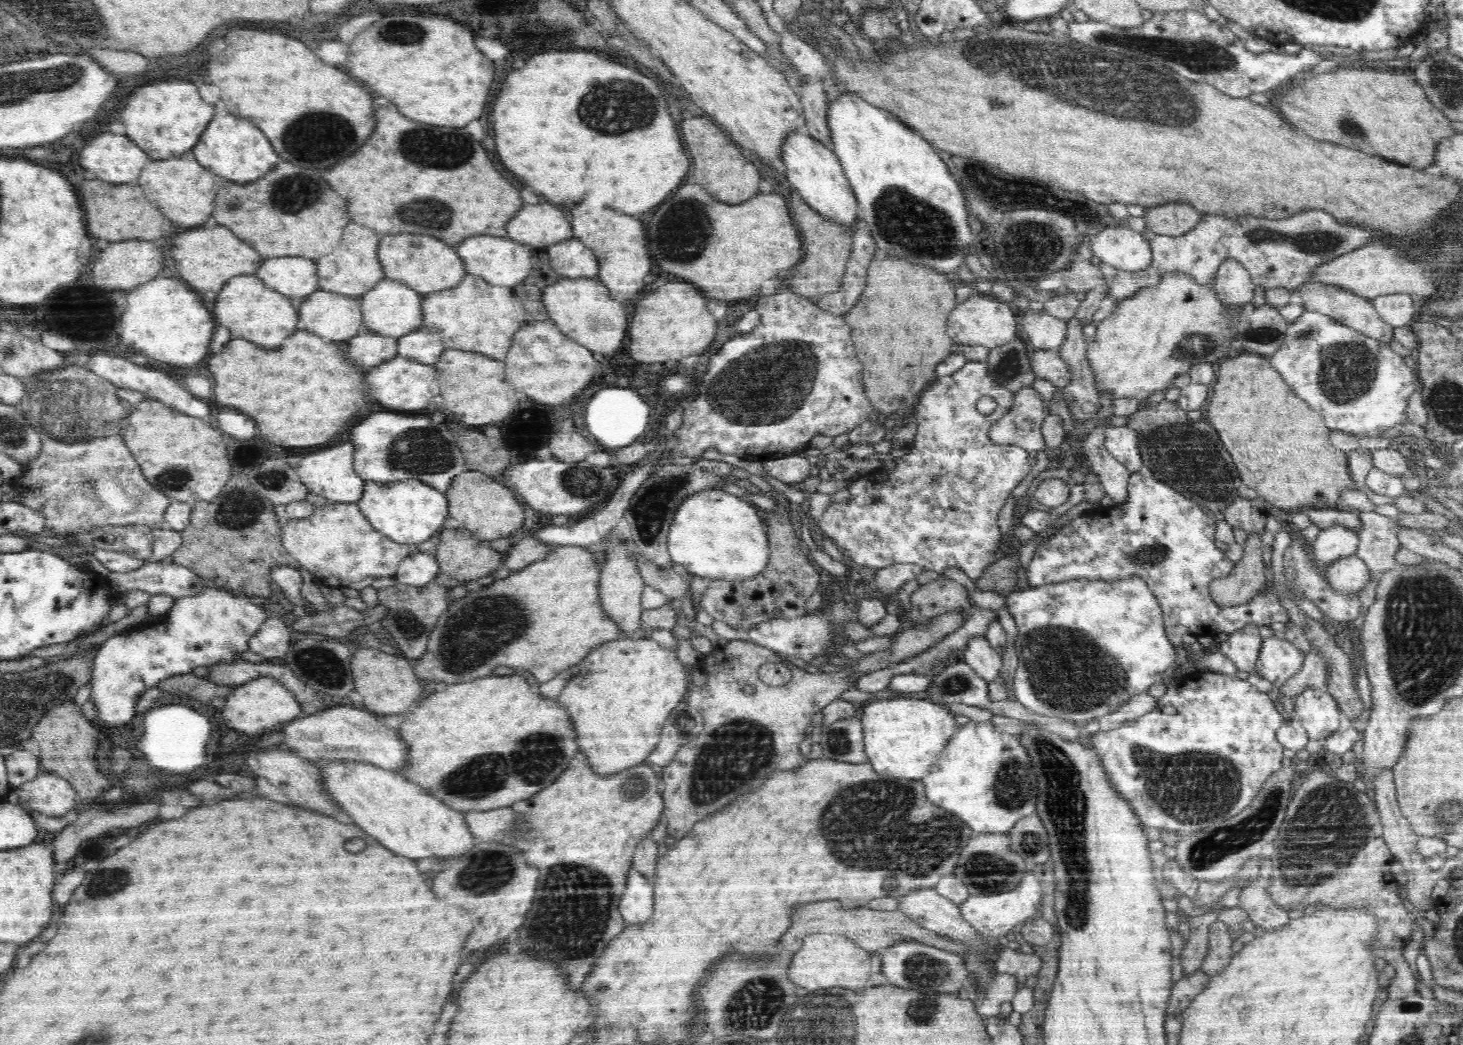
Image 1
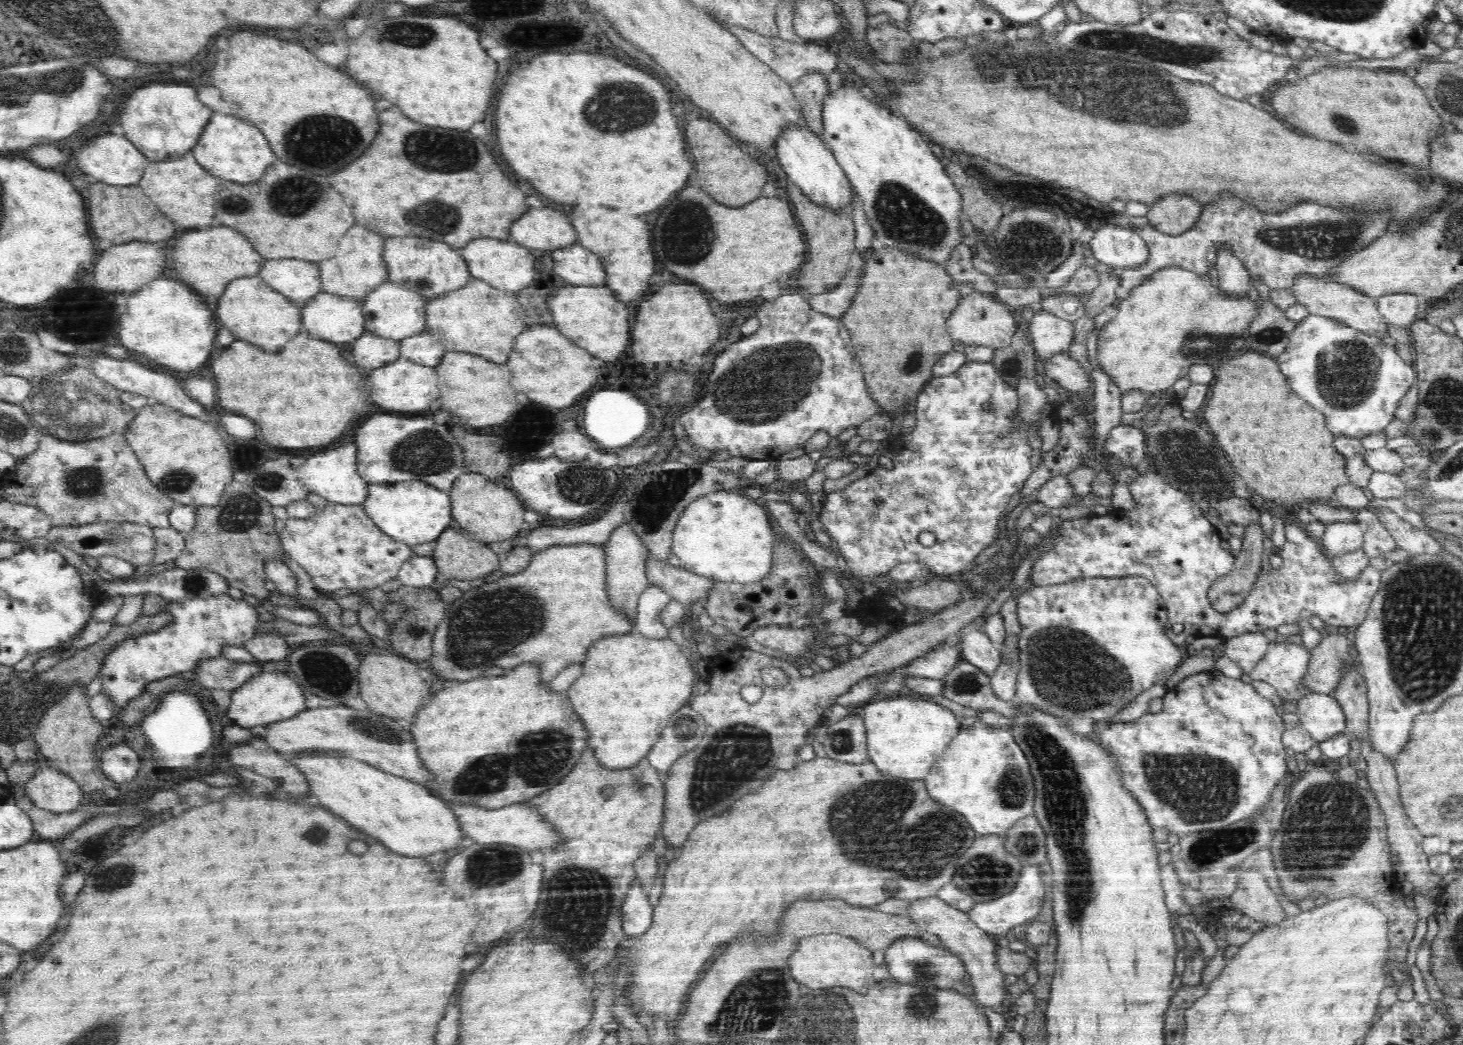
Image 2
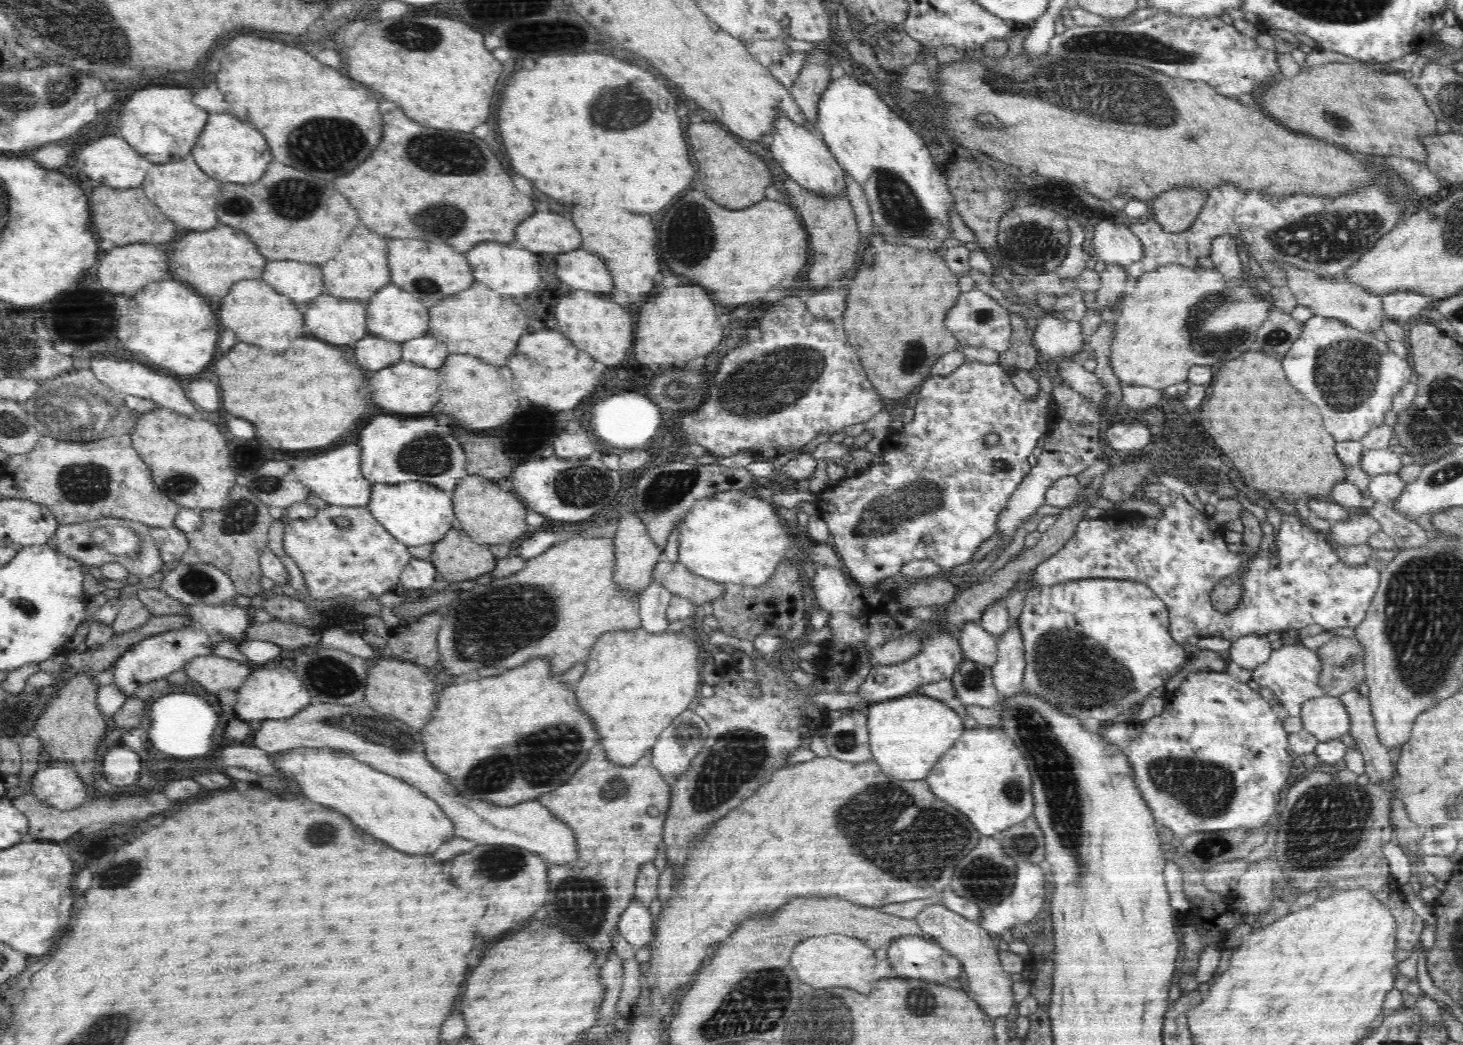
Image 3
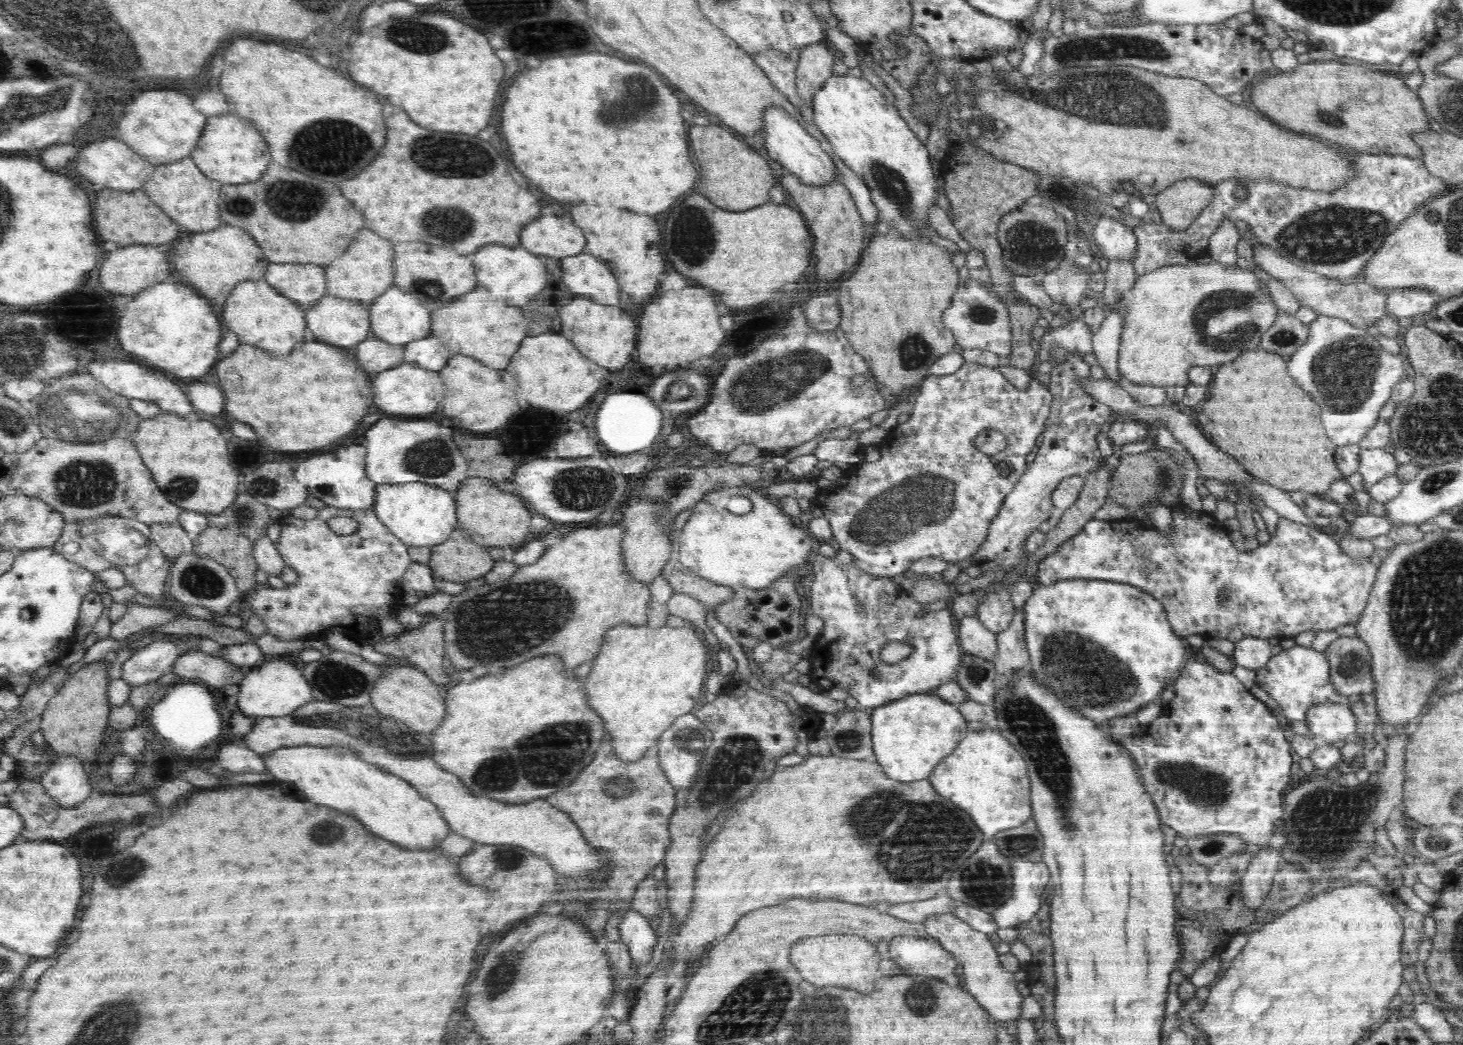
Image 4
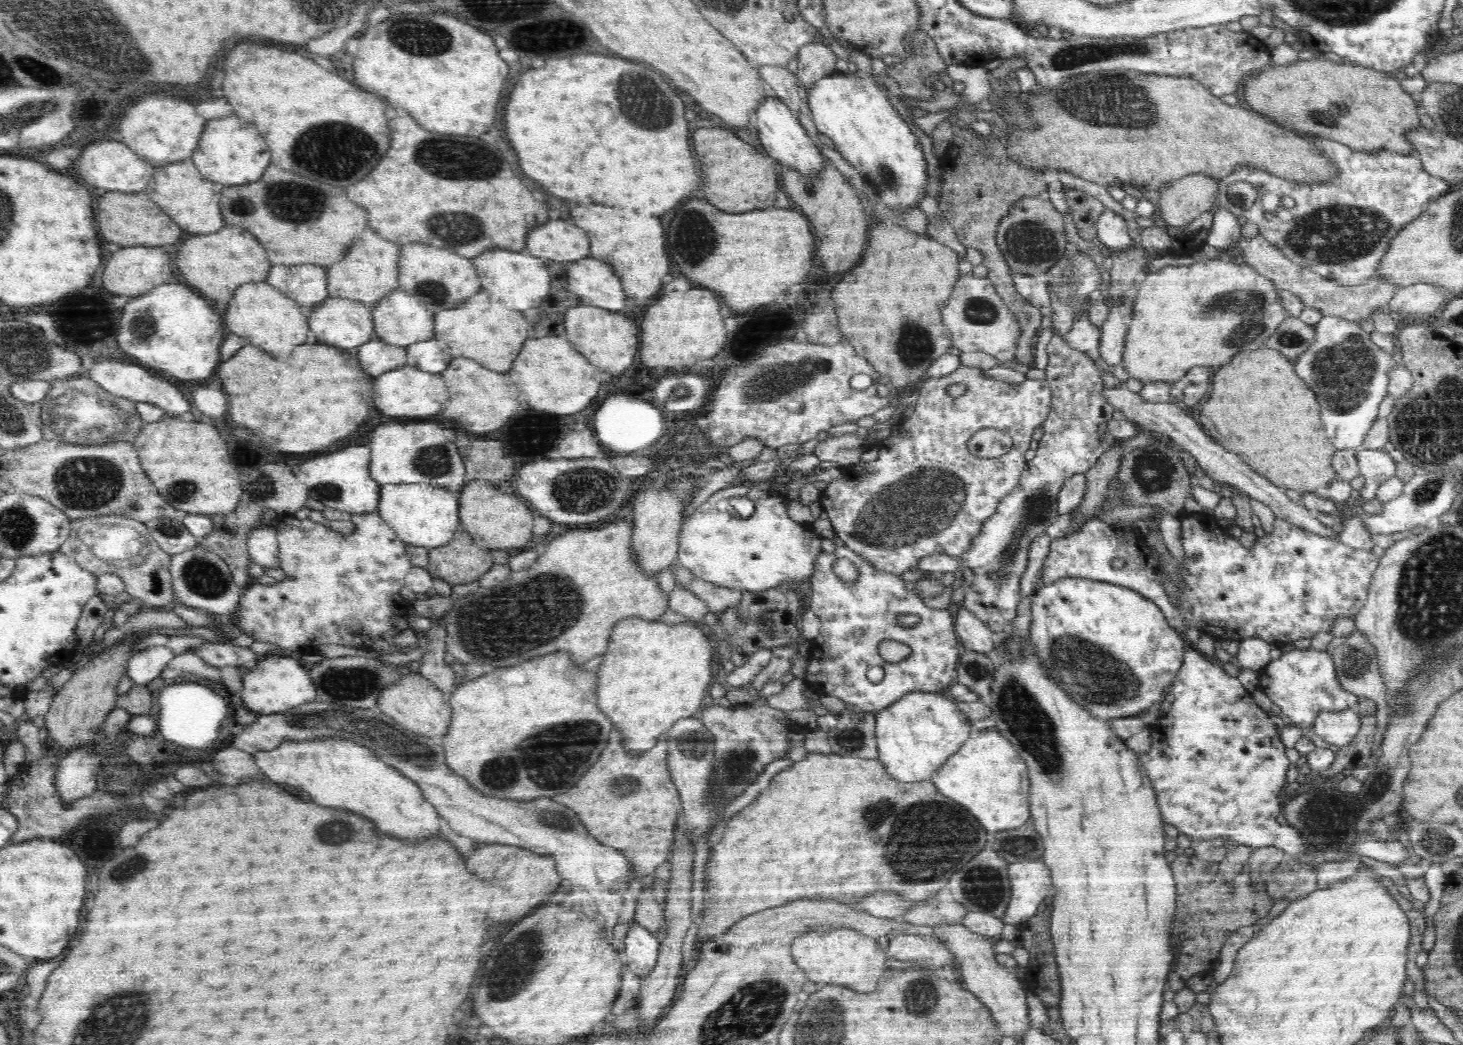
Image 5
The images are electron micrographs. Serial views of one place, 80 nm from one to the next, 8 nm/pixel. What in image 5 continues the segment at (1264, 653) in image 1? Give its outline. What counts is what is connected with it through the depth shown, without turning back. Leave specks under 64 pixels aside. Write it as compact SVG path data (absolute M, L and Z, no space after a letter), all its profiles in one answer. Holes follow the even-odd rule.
M1297 649L1270 661L1259 671L1259 689L1263 690L1270 700L1282 710L1282 717L1288 723L1301 727L1303 732L1313 730L1312 724L1325 711L1342 711L1356 709L1358 697L1340 686L1334 659L1328 651Z

